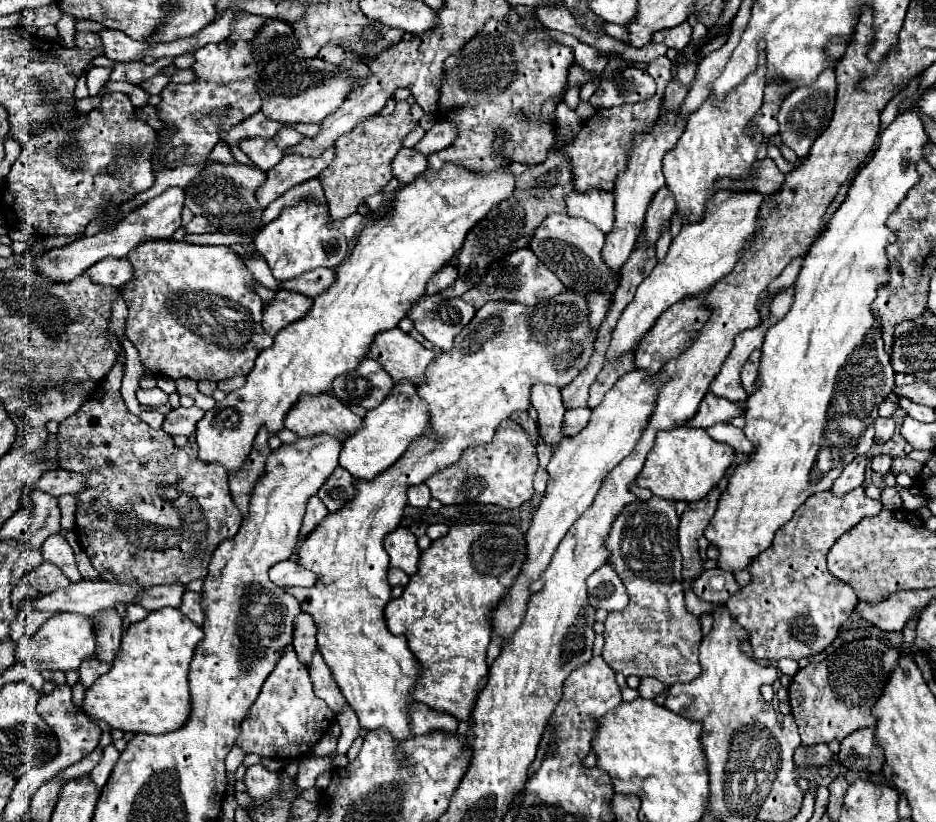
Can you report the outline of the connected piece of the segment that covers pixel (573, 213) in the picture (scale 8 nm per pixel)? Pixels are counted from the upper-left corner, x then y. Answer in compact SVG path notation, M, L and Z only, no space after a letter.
M593 189L583 195L571 193L565 203L569 217L583 217L593 225L597 225L603 233L609 233L613 229L613 221L615 221L613 193L605 193L599 189Z

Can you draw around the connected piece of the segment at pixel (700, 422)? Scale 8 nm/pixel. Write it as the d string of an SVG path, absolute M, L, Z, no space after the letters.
M707 393L707 397L701 401L701 407L699 407L697 415L689 421L689 425L707 429L715 423L727 423L733 417L741 417L741 415L745 415L745 409L739 407L737 403L733 403L729 399L713 397L711 393Z

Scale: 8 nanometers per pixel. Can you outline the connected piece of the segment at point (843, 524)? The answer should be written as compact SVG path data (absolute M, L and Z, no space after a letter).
M863 485L845 493L845 497L833 497L831 489L815 493L793 513L791 521L775 533L773 543L749 563L747 571L751 573L751 583L730 597L726 607L751 635L751 647L757 659L777 661L781 657L811 657L823 651L837 637L841 625L857 607L857 595L849 585L831 575L827 569L827 553L843 533L853 529L861 519L877 515L881 509L881 501L867 497Z

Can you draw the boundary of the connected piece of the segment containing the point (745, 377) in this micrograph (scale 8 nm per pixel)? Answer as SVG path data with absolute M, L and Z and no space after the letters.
M755 349L751 353L747 365L741 371L741 383L743 383L743 387L745 387L747 393L753 393L753 389L755 389L755 381L759 377L759 361L761 361L761 351Z

